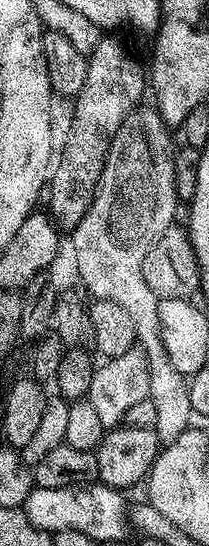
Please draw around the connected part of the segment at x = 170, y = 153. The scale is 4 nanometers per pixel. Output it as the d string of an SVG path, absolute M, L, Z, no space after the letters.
M138 106L131 114L127 114L127 118L123 118L105 154L105 165L97 183L97 189L93 191L91 206L87 214L83 214L77 227L72 229L71 236L73 236L73 260L77 263L77 272L81 275L82 282L89 287L90 297L93 300L116 302L120 308L127 310L131 322L135 322L137 344L144 350L147 358L149 399L156 407L154 428L159 440L168 442L179 438L179 434L189 429L187 421L193 411L188 393L189 380L183 374L179 374L179 370L175 370L171 358L167 356L159 324L161 300L151 290L151 286L147 286L143 278L143 262L151 246L155 246L155 242L168 228L174 227L176 220L173 219L177 216L179 201L175 190L174 133L157 113L156 107L145 107Z

